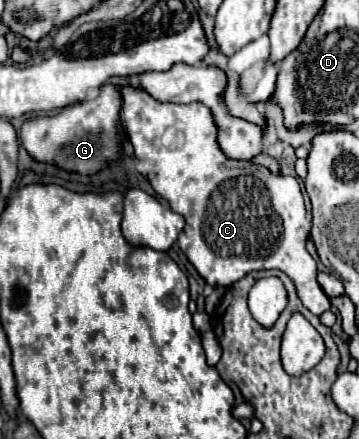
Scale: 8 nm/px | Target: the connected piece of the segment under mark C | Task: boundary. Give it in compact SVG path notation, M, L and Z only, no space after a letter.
M132 87L122 89L122 99L122 127L130 143L134 145L136 157L156 163L156 169L148 173L148 181L154 187L154 191L170 203L172 211L180 213L186 219L186 225L178 235L178 245L182 253L188 257L188 261L196 267L196 271L204 277L204 281L212 287L230 287L232 283L240 281L252 271L280 269L292 279L296 293L306 309L310 309L314 315L322 315L324 311L328 311L332 303L318 285L316 261L306 251L306 241L310 237L312 225L306 217L298 181L294 177L274 175L266 167L254 165L252 161L228 159L218 147L218 129L214 125L212 113L202 103L160 103L152 99L146 91Z

